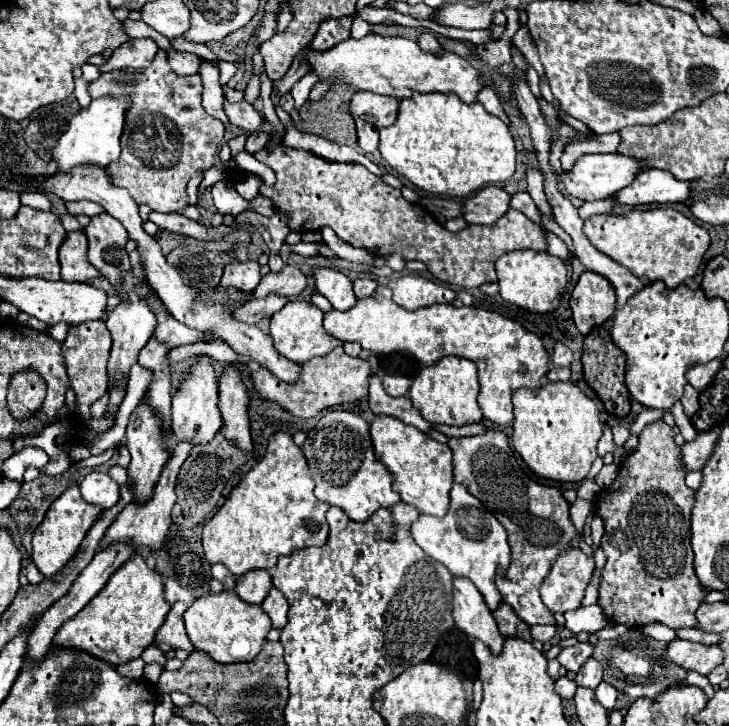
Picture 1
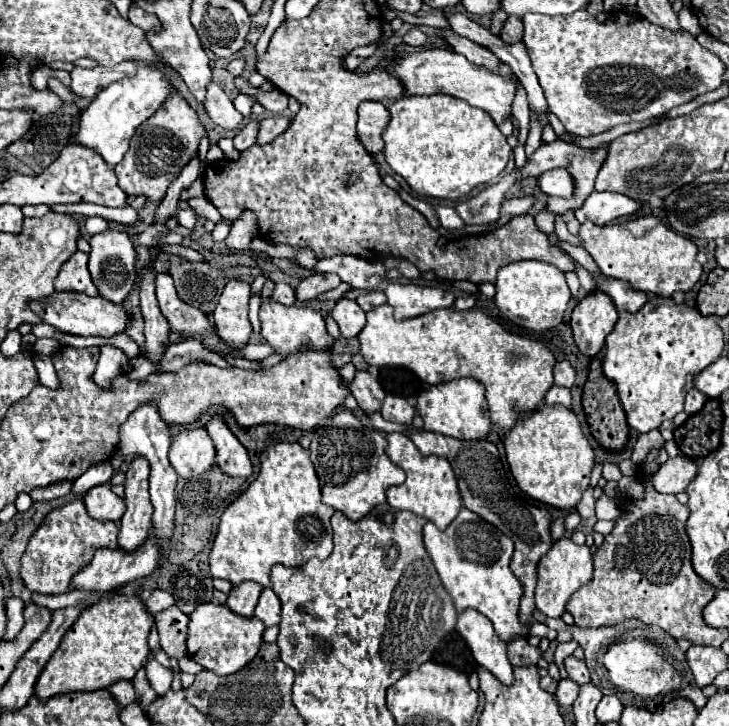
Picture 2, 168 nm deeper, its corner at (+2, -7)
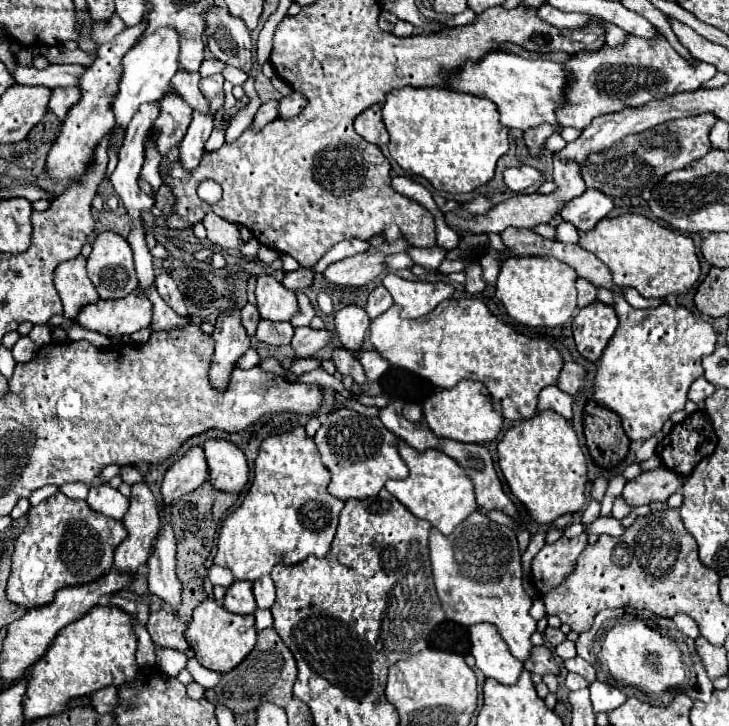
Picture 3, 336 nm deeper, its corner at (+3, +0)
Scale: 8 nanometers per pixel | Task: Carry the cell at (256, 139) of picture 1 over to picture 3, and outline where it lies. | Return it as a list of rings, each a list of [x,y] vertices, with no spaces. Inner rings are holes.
[[[292,92],[290,96],[286,96],[278,102],[278,118],[294,118],[300,114],[300,110],[304,106],[306,106],[304,96],[298,92]]]

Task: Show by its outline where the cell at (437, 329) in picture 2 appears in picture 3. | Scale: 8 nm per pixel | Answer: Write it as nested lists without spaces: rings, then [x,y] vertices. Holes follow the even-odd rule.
[[[478,298],[444,302],[418,320],[400,318],[400,308],[394,304],[370,322],[370,342],[392,366],[406,368],[438,388],[452,388],[462,378],[482,382],[502,406],[502,416],[514,422],[536,414],[540,390],[556,384],[564,364],[560,352],[550,342],[516,332],[498,320]]]

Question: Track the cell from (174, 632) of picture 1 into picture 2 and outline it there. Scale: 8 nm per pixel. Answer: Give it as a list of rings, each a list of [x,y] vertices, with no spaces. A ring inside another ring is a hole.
[[[169,607],[155,615],[159,645],[169,657],[175,657],[175,659],[187,657],[187,649],[185,649],[187,623],[189,623],[189,617],[181,613],[177,607]]]

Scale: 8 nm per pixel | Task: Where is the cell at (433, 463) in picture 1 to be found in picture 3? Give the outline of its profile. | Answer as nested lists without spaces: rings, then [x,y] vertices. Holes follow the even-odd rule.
[[[402,440],[398,444],[398,450],[404,464],[410,468],[410,476],[406,480],[390,480],[386,484],[386,490],[394,494],[416,518],[428,520],[434,528],[448,536],[470,512],[476,510],[474,486],[470,478],[450,456],[440,450],[416,452]]]

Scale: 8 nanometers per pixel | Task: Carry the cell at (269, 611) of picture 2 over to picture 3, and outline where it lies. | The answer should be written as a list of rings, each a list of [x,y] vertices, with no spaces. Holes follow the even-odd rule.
[[[262,576],[260,580],[254,582],[254,596],[256,596],[256,604],[260,610],[272,608],[274,598],[276,598],[276,588],[270,576]]]

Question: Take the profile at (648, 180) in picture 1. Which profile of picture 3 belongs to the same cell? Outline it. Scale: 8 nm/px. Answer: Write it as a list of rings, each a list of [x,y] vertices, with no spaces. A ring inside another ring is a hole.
[[[586,190],[582,196],[568,202],[562,208],[560,216],[566,222],[572,222],[576,228],[588,230],[594,228],[596,222],[602,220],[612,208],[614,208],[614,200],[610,200],[610,196],[606,196],[604,192]]]

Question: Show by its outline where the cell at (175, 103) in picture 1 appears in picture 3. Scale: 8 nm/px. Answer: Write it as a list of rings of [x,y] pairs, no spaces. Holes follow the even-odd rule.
[[[164,96],[164,100],[160,102],[160,114],[152,124],[146,146],[154,140],[160,156],[166,158],[166,154],[182,142],[182,136],[186,134],[190,120],[192,108],[180,96]]]

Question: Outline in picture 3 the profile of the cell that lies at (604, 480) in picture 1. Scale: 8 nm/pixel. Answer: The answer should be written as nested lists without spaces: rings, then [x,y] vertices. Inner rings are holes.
[[[590,500],[588,506],[586,506],[586,510],[582,512],[582,524],[584,524],[584,526],[590,524],[592,520],[598,518],[598,514],[600,514],[600,502],[598,502],[598,500]]]

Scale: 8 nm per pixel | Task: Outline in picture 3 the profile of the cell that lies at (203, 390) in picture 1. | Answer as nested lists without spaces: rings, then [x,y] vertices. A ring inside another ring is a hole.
[[[192,446],[182,458],[178,458],[166,470],[162,482],[164,502],[174,504],[180,496],[196,490],[206,478],[208,478],[208,468],[202,446]]]

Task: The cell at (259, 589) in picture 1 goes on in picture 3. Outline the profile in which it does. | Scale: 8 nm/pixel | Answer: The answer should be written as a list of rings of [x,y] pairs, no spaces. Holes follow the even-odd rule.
[[[236,580],[224,596],[224,608],[234,614],[252,614],[256,610],[256,600],[252,594],[252,582]]]

